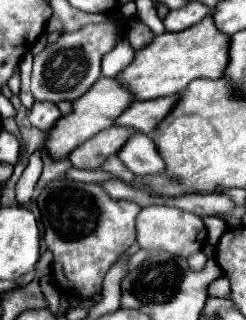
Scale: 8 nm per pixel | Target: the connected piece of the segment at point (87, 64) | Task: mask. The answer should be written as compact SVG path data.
M90 24L78 32L62 34L56 44L46 46L34 58L32 70L32 94L38 102L52 102L58 104L62 100L74 102L82 94L90 90L90 86L102 76L100 62L106 52L110 52L116 40L122 36L124 28L116 24Z

